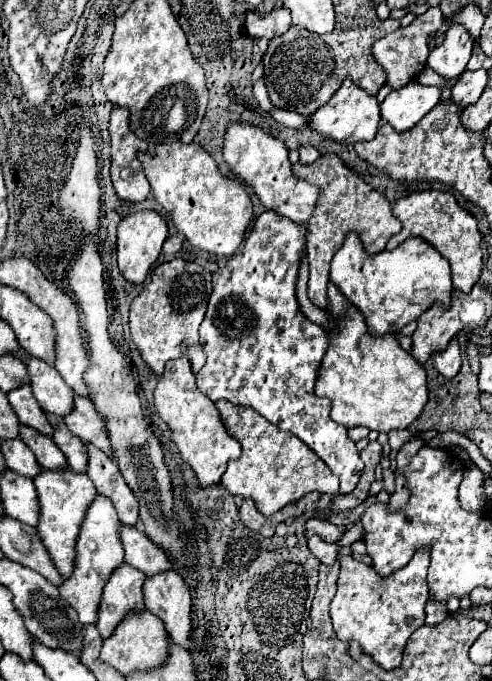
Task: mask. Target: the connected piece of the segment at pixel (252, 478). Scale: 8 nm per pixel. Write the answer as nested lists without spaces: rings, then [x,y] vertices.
[[[216,401],[216,409],[222,417],[226,431],[242,445],[240,459],[230,461],[222,475],[222,485],[232,495],[254,499],[258,511],[264,515],[272,515],[312,491],[338,495],[338,479],[334,477],[334,473],[296,435],[286,431],[282,433],[272,423],[262,419],[254,409],[238,407],[230,401]]]

